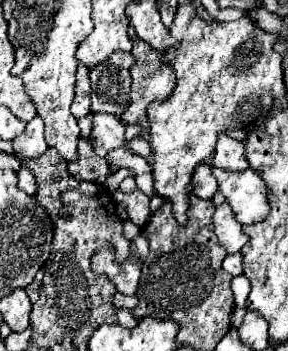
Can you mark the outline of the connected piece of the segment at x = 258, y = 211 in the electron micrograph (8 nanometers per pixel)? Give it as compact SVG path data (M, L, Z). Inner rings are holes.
M213 167L213 175L241 225L253 225L266 218L270 211L266 187L253 169L225 171Z

